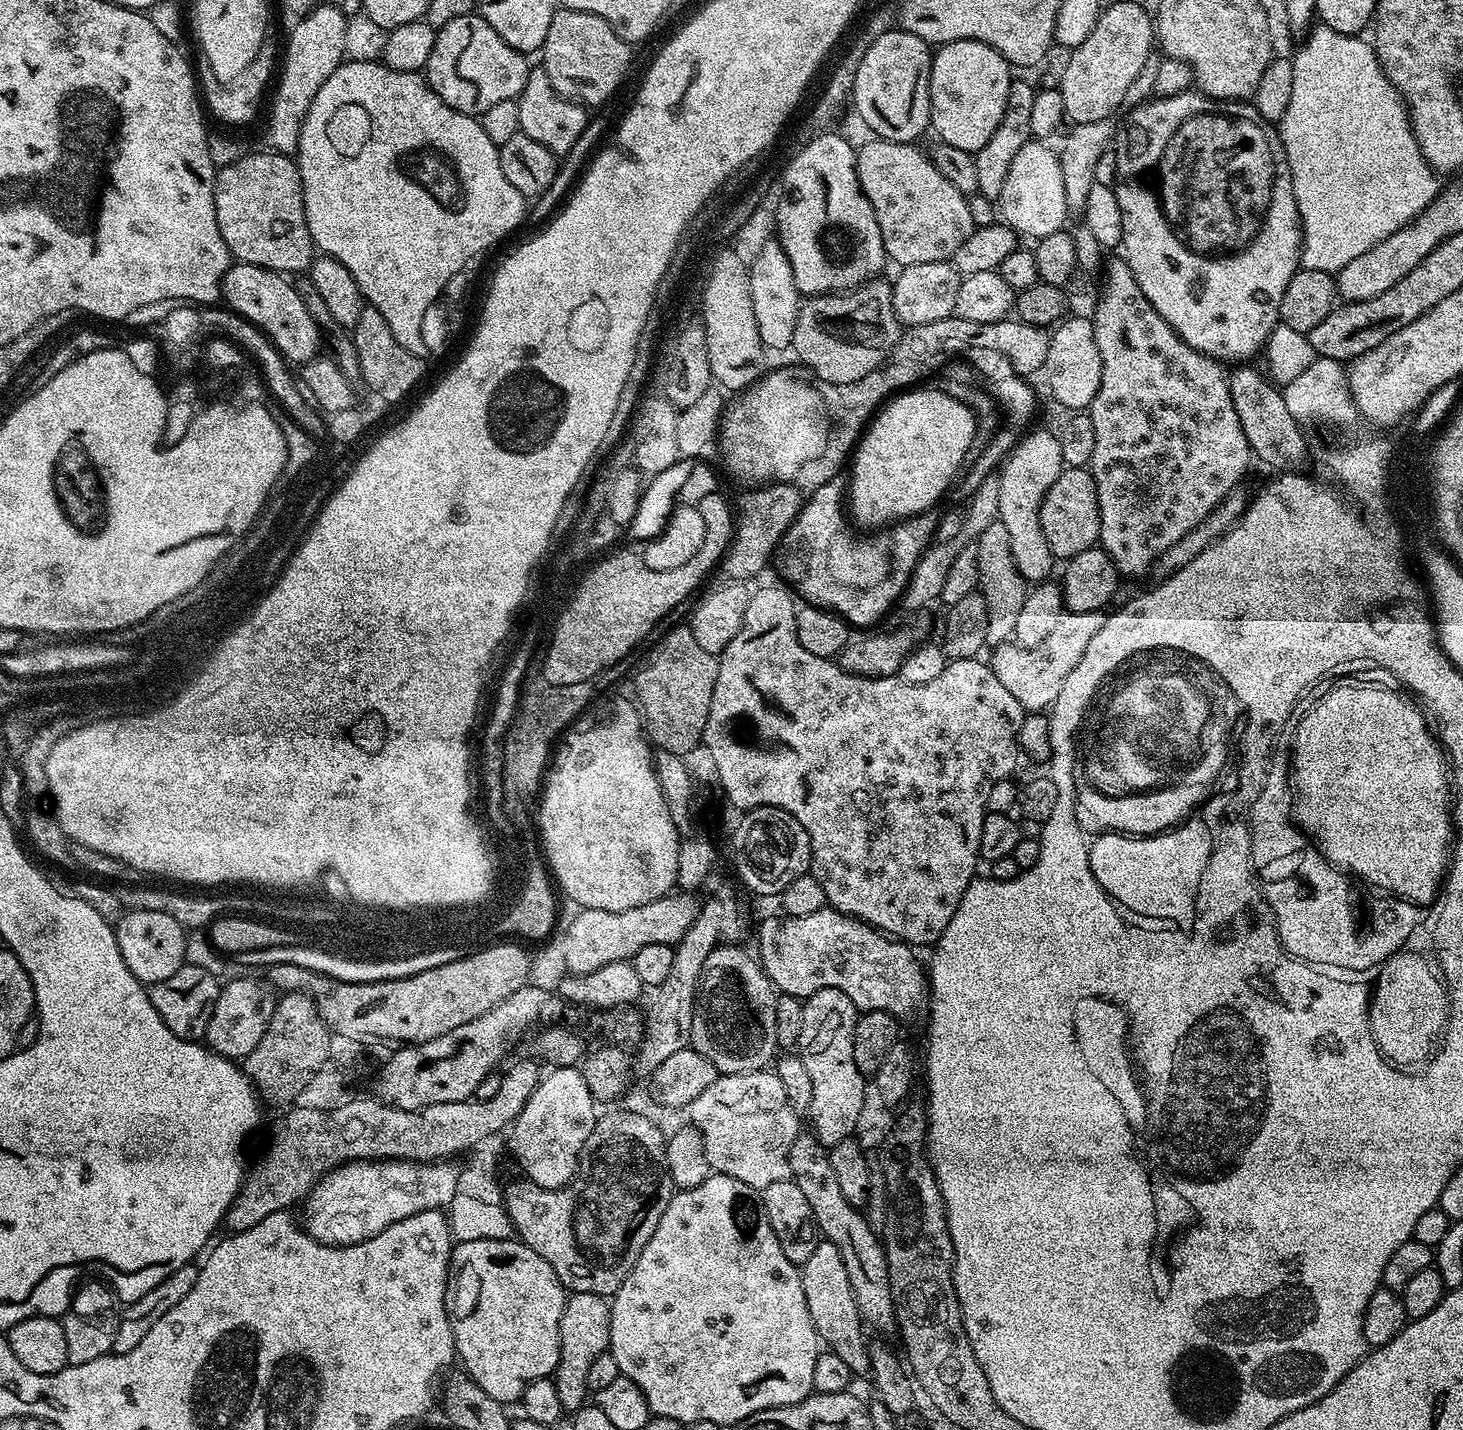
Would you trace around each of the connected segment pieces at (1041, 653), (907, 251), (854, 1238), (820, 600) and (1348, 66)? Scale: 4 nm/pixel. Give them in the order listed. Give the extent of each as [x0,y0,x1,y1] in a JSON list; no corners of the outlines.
[[990,611,1105,713],[856,138,973,266],[788,1134,896,1329],[774,478,938,626],[1278,26,1442,274]]

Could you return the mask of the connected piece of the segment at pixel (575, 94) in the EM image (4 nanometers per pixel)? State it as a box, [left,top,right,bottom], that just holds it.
[542,7,632,106]

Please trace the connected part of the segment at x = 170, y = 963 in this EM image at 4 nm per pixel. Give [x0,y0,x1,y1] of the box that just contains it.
[114,910,186,986]

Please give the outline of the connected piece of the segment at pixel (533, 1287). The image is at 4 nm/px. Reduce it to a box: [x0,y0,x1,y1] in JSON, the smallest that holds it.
[444,1239,566,1406]

